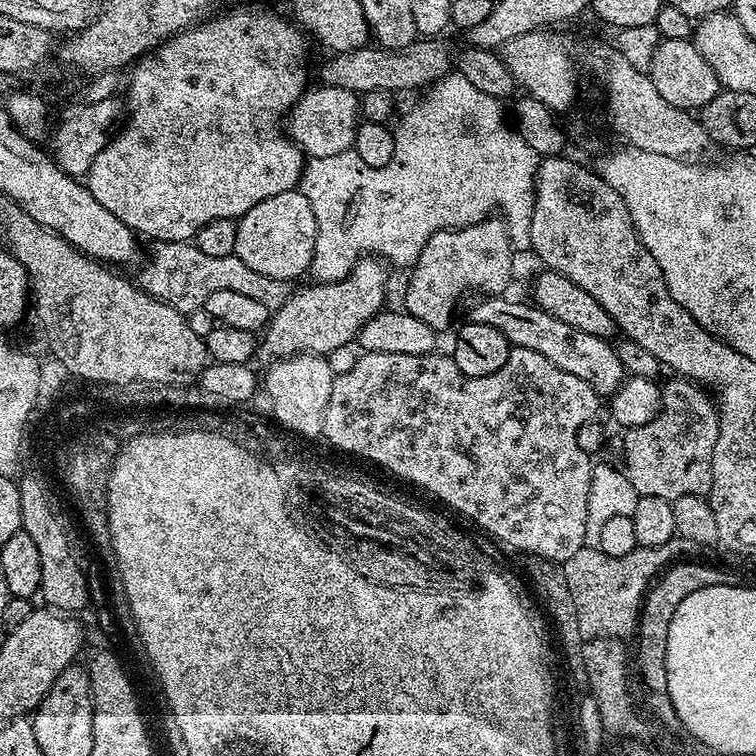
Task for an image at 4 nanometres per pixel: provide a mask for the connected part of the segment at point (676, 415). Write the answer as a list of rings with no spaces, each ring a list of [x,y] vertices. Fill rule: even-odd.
[[[672,378],[667,385],[663,385],[660,394],[660,413],[646,426],[627,429],[623,433],[624,458],[623,467],[628,473],[630,486],[639,496],[650,498],[666,498],[674,501],[686,494],[707,497],[712,485],[712,455],[714,454],[714,442],[718,442],[718,426],[720,425],[720,413],[715,399],[708,396],[701,385],[687,378]]]

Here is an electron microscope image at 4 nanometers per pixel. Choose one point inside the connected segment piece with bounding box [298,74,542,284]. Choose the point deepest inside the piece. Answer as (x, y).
(455, 160)

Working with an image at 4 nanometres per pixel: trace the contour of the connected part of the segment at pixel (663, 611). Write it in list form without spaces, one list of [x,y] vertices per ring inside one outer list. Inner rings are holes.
[[[677,562],[667,569],[649,588],[647,596],[644,597],[644,605],[640,607],[640,623],[638,625],[638,639],[636,644],[636,656],[634,652],[634,660],[646,674],[656,674],[656,670],[660,670],[658,674],[662,674],[662,670],[666,667],[666,638],[670,634],[670,622],[674,622],[674,614],[678,610],[678,606],[689,596],[694,594],[694,590],[702,590],[706,586],[722,586],[723,584],[733,583],[734,576],[728,572],[723,572],[720,568],[715,568],[712,564],[696,564],[700,562]]]

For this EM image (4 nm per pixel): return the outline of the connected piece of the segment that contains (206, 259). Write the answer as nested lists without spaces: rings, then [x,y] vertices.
[[[158,240],[151,245],[148,261],[141,263],[138,287],[154,299],[170,305],[174,310],[185,314],[203,308],[206,298],[217,290],[235,290],[249,298],[262,302],[270,310],[281,308],[294,288],[289,281],[270,278],[250,269],[235,254],[226,258],[214,258],[211,254],[202,254],[194,242],[187,240]]]

